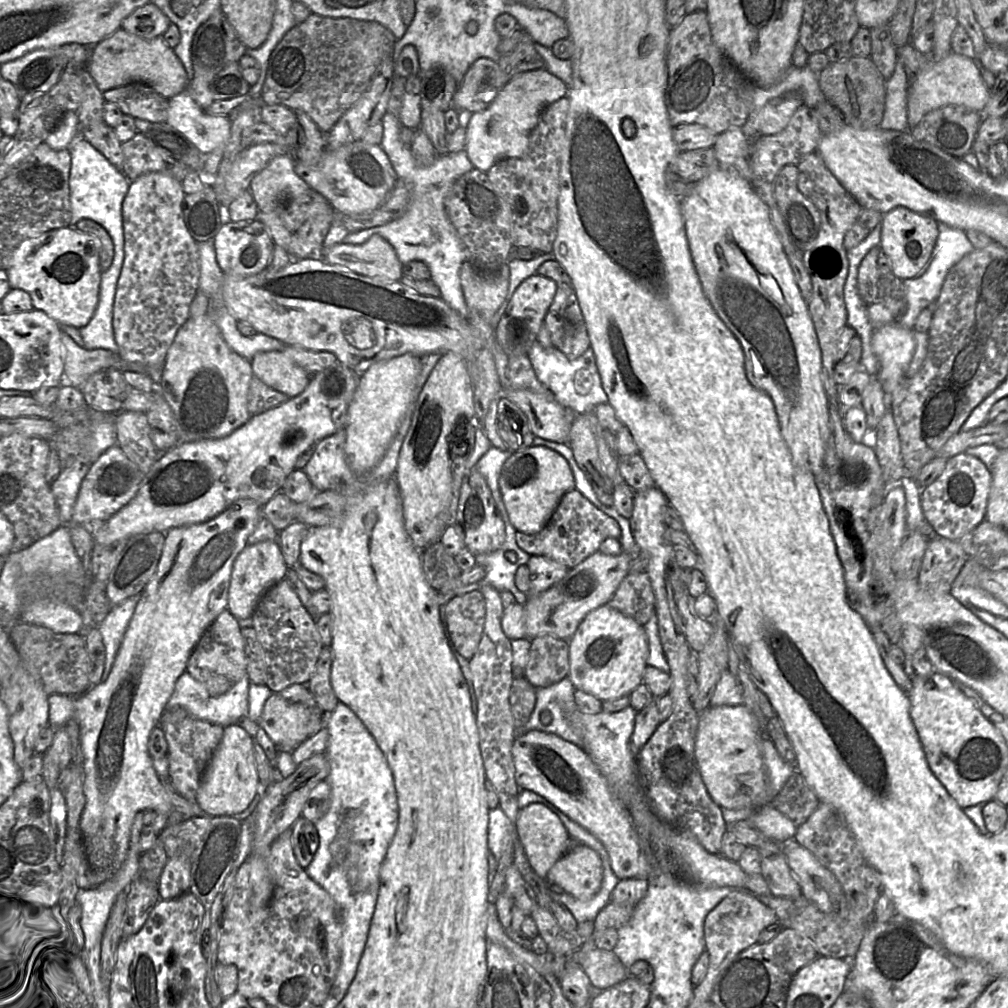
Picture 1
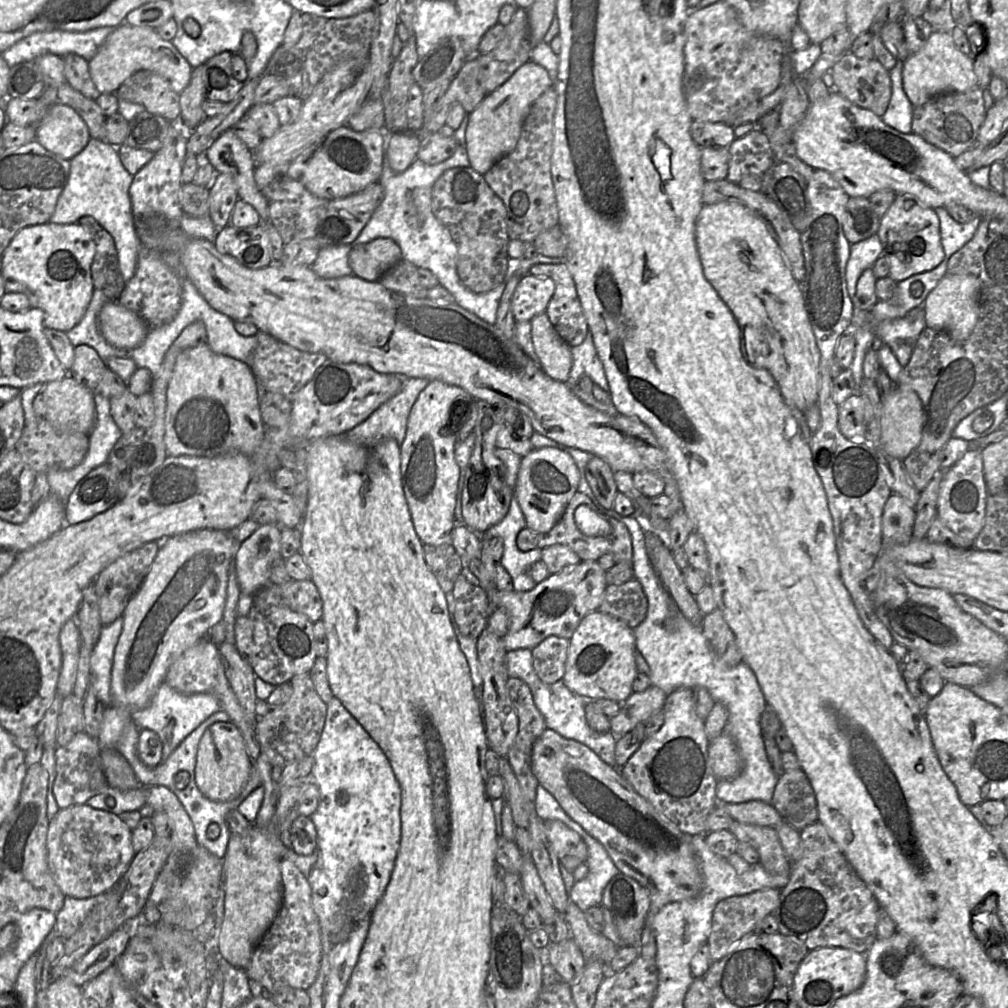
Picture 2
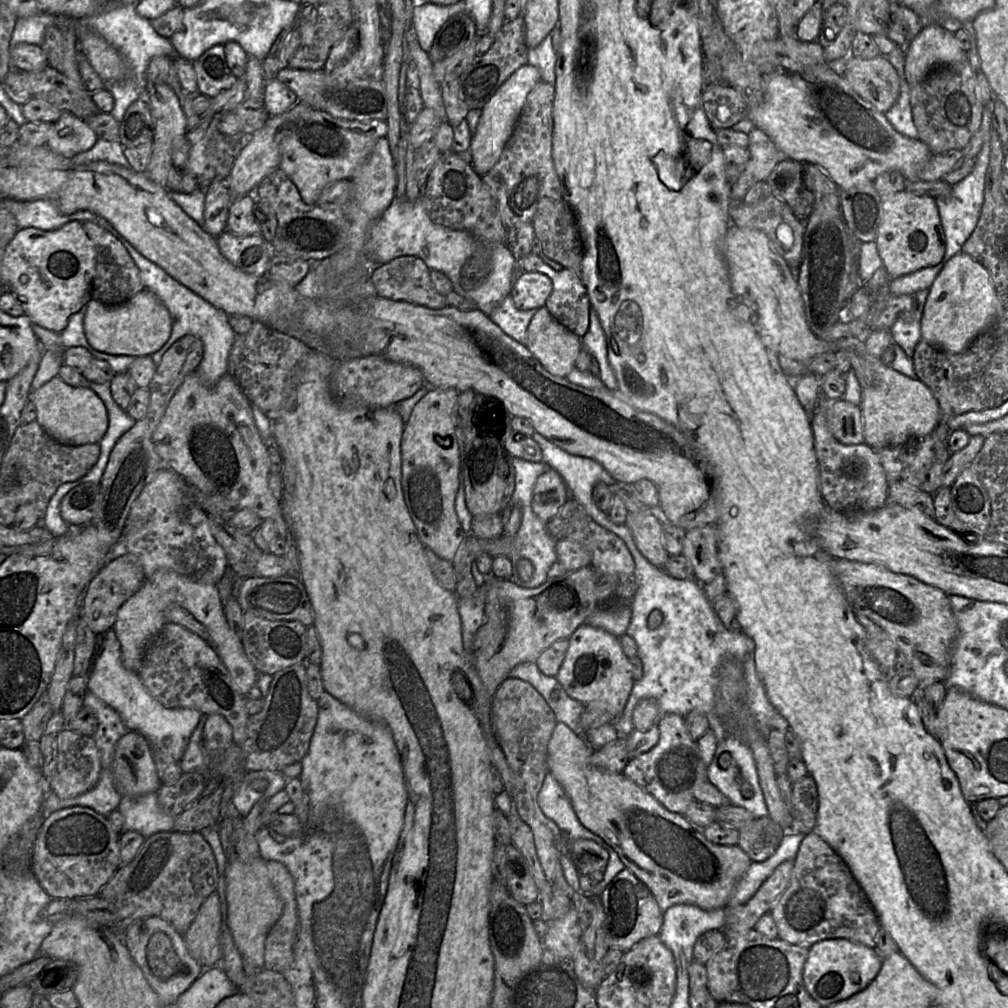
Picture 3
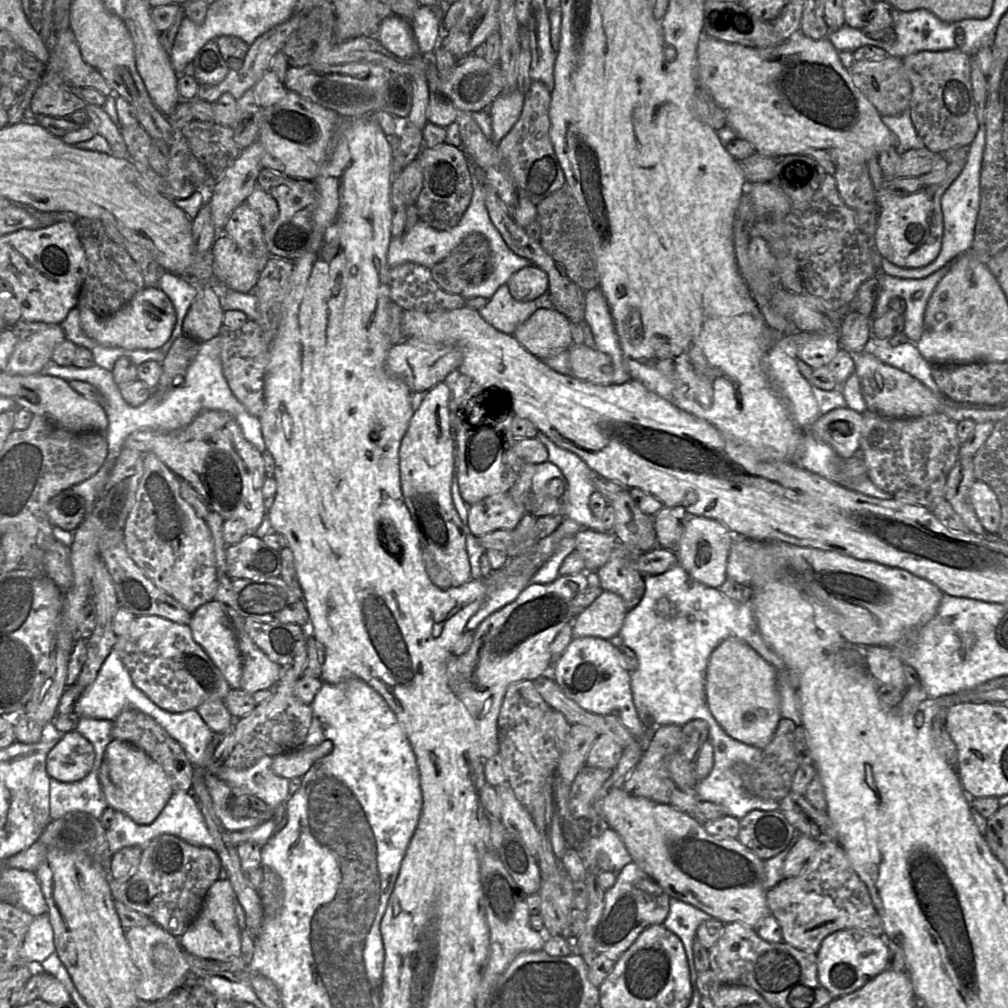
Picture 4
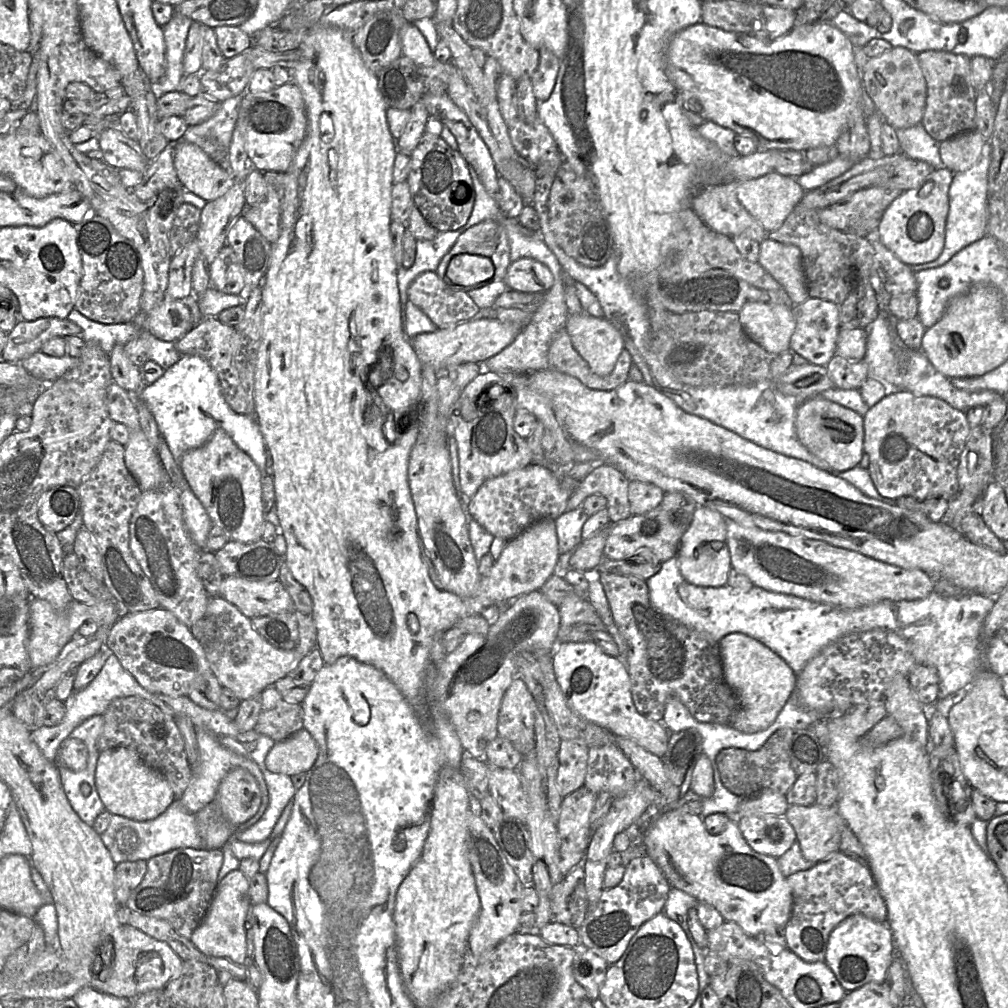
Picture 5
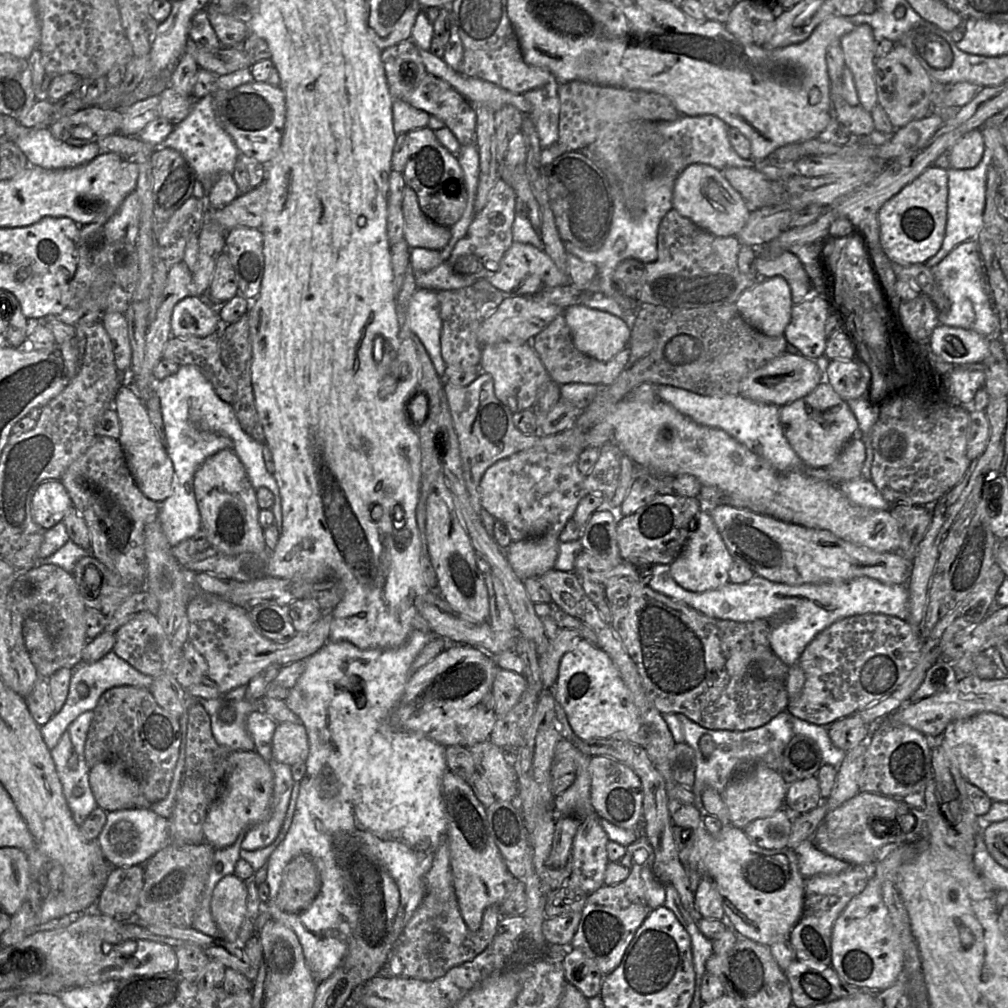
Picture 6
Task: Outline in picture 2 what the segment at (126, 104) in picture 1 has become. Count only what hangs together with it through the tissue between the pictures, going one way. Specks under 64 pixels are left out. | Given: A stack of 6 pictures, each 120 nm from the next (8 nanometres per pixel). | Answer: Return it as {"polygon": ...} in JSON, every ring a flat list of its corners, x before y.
{"polygon":[[140,70,131,75,116,91,118,99,143,105,150,113,169,121,179,119,180,94,161,75]]}

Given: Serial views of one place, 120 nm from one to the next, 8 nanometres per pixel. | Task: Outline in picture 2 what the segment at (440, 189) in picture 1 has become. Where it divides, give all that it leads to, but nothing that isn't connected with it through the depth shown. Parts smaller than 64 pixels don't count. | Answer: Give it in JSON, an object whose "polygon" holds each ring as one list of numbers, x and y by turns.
{"polygon":[[382,129,383,134,383,170,378,183,384,188,384,198,372,217,355,239,354,244,368,243,376,238,390,238,400,247,403,259,431,271,439,284,446,288,455,298,455,303,477,317,495,324,504,280,494,289,485,293,474,293,460,281,457,272,458,250,449,230,439,222,432,211,432,188,435,181,446,170,454,167,470,167,467,149,457,146,454,154,442,163,430,165,416,158,404,172,394,172,388,161,387,151,391,136,395,132]]}

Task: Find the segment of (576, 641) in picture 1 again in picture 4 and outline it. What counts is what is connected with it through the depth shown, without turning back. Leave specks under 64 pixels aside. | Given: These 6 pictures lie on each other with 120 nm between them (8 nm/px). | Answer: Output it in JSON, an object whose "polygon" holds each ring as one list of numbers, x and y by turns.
{"polygon":[[599,637,574,638,553,668,553,678,569,699,572,699,581,708,594,714,616,715,628,731,635,738,642,739,646,748,648,747,651,741,651,733,657,727,648,729,640,720,633,701,631,673,625,669,618,648,608,640]]}

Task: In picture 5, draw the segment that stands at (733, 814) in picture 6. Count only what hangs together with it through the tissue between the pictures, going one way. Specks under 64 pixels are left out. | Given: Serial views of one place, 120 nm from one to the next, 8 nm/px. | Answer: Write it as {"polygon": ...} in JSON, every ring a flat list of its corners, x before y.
{"polygon":[[766,790,755,797,743,800,737,817,785,816,789,806,786,794]]}

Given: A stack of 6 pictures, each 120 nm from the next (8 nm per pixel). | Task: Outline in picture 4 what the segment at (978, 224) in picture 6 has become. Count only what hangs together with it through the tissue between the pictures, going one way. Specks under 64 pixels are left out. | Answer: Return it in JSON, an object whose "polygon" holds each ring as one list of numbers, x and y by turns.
{"polygon":[[979,125,978,132,969,145,969,153,966,164,955,181,944,192,941,198,943,214,943,238,942,247,938,257,930,264,921,268,903,268,894,265,886,259,882,259,880,271,893,277,903,279,922,279,944,267,950,261,971,250,974,231,980,207,980,172,983,153,986,143,985,125]]}

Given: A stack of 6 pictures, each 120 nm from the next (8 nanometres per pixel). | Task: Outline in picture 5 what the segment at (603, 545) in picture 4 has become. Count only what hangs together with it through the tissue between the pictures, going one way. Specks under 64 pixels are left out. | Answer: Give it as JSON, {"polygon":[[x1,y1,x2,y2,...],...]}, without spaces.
{"polygon":[[661,505,640,515,632,515,613,524,606,540,604,557,612,560,623,560,634,555,640,549,650,549,664,563,677,557,684,529,676,525,669,513]]}

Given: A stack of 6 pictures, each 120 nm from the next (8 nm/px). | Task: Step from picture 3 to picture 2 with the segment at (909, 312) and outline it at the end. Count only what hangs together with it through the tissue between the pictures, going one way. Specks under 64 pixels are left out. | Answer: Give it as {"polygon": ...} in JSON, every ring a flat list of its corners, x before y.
{"polygon":[[923,308,919,311,914,322,908,322,906,316,884,320,876,329,878,338,875,341,875,346,879,348,883,344,888,345,904,368,908,365,918,337,925,328]]}

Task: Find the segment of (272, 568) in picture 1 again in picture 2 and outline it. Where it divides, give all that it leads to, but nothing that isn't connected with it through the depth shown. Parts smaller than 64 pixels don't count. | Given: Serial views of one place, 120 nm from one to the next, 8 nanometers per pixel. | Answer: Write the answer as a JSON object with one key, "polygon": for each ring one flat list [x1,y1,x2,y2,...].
{"polygon":[[278,524,260,525,247,540,239,544,235,567,242,594,254,595,270,585,271,566,282,560,280,529]]}

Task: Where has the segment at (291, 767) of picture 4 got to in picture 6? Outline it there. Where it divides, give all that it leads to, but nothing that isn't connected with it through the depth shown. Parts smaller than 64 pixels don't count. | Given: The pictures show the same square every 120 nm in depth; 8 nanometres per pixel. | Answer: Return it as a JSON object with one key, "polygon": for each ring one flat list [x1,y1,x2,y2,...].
{"polygon":[[280,723,272,739,272,757,278,763,293,766,304,763,309,754,308,737,301,723]]}

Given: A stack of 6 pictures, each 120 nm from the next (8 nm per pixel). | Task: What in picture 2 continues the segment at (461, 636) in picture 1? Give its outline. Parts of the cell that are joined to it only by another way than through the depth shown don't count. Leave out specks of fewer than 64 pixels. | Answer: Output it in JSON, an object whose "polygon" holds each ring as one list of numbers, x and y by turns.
{"polygon":[[461,573,451,593,454,601,454,620,461,634,478,640,492,613,487,592,468,582]]}

